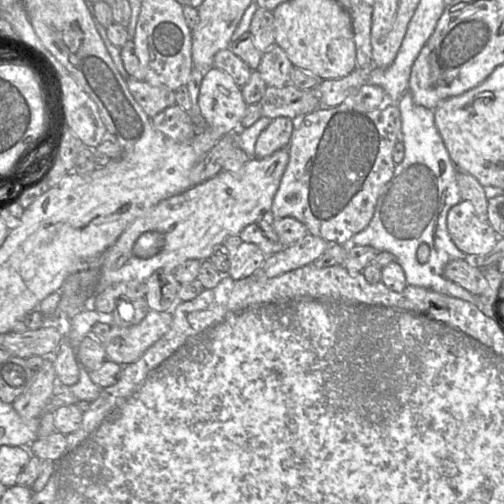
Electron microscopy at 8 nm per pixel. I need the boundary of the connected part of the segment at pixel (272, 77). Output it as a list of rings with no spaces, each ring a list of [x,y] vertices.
[[[274,44],[263,53],[258,69],[267,87],[283,87],[290,83],[293,67],[285,51]]]

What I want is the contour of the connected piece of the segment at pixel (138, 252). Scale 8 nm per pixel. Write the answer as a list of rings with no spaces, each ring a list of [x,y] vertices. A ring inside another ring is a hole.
[[[283,148],[266,158],[251,157],[238,172],[222,170],[216,176],[150,207],[133,220],[117,240],[102,253],[100,276],[96,292],[111,285],[127,281],[146,281],[155,271],[170,271],[188,259],[209,259],[215,246],[232,235],[238,235],[248,225],[270,218],[273,198],[279,188],[283,173],[289,162],[288,148]]]

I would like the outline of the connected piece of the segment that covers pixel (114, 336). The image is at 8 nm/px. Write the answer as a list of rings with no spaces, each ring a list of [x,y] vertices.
[[[149,310],[144,319],[136,325],[126,328],[111,325],[105,341],[107,359],[121,366],[136,361],[169,330],[172,321],[172,311]]]

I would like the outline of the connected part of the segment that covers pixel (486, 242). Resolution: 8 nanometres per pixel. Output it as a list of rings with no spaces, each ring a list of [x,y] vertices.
[[[466,200],[449,210],[447,229],[456,247],[467,255],[487,254],[498,241],[489,222],[481,220],[472,203]]]

